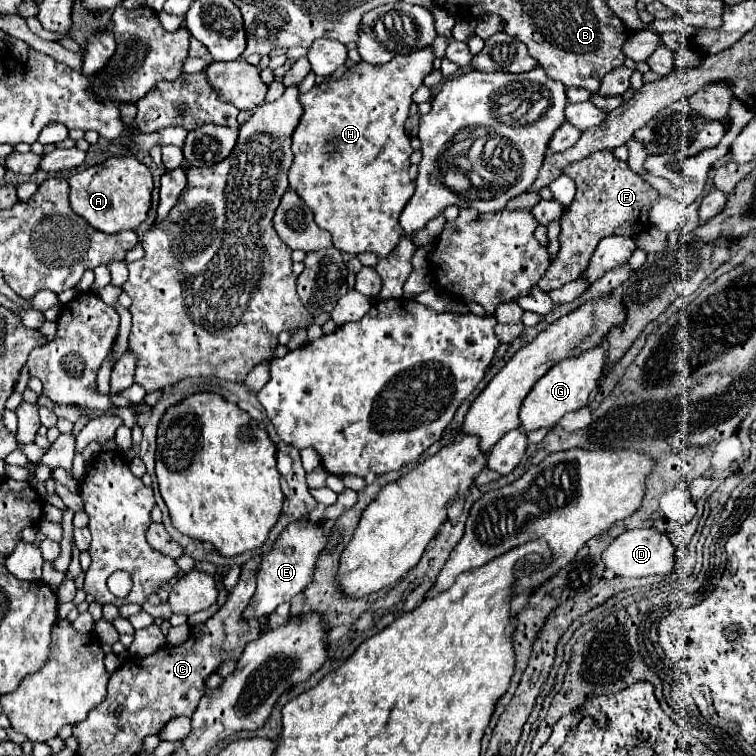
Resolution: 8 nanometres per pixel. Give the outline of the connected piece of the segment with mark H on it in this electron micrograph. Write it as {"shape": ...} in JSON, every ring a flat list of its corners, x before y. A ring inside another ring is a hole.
{"shape":[[429,47,393,57,393,61,385,65,369,65,361,61,347,69,347,73,337,81,319,83,299,97,303,115,293,131,295,157,289,169,289,189,305,201,315,215,315,223,331,233,333,245,343,253,359,255,363,251,371,251,379,259,385,259,403,235,399,215,415,191,415,183,407,175,411,165,409,155,413,149,403,125,409,117,411,95,423,85,423,79,431,71,433,51]]}

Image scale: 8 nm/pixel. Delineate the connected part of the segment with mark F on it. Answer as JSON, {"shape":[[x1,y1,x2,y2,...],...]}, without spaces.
{"shape":[[609,149,575,161,563,171,563,175,575,181,577,193,571,207,561,215,557,257,537,283,537,287,545,293,579,279,585,271,585,265,589,265,589,257,593,257,593,249,603,237,617,235,619,231,625,231,627,237,635,237,649,229,649,207,659,195,641,175,631,171,629,165,619,161]]}

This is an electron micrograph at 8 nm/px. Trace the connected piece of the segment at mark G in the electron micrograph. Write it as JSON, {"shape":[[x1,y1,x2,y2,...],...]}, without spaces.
{"shape":[[593,347,579,357,563,359,553,369,549,369,523,401,523,407,519,413,521,431,531,433,537,429,553,429,565,413,573,413,585,407,591,391,597,387,597,381,603,375,603,369,605,369,605,357,601,347]]}

